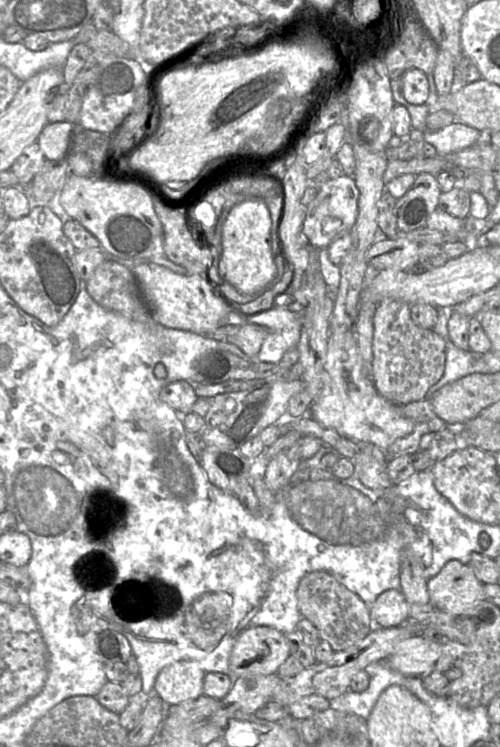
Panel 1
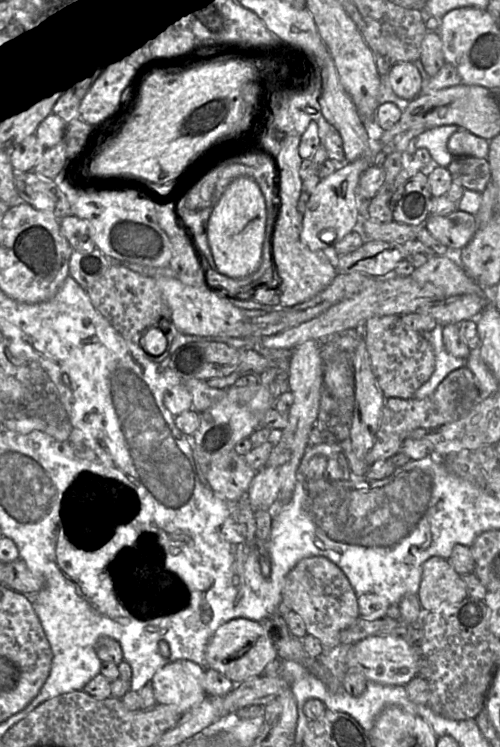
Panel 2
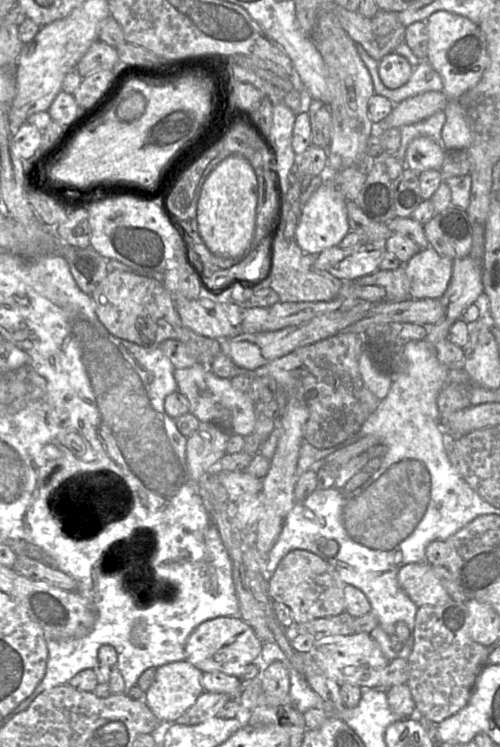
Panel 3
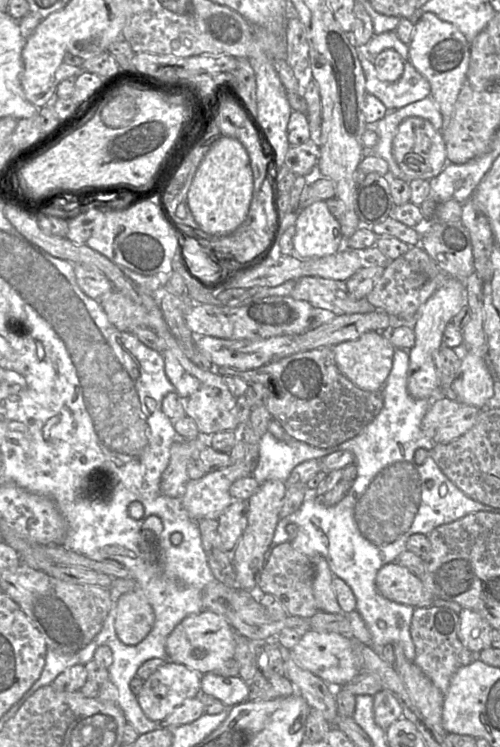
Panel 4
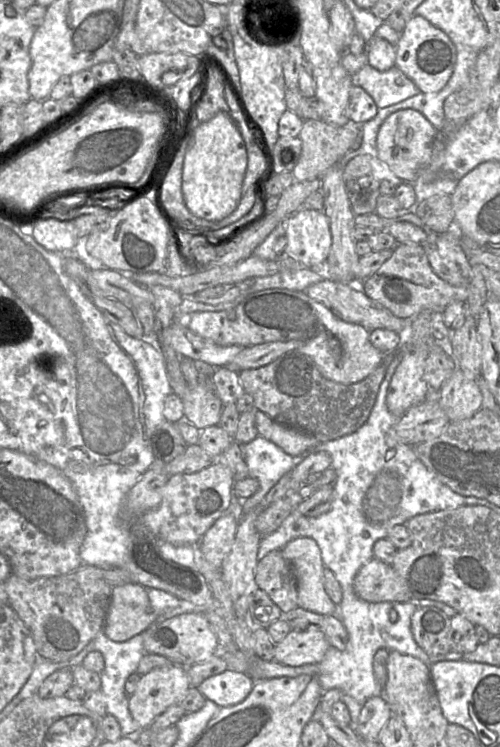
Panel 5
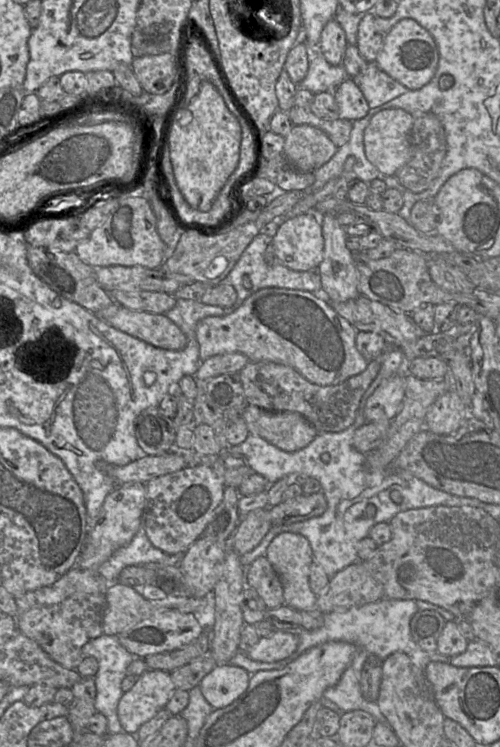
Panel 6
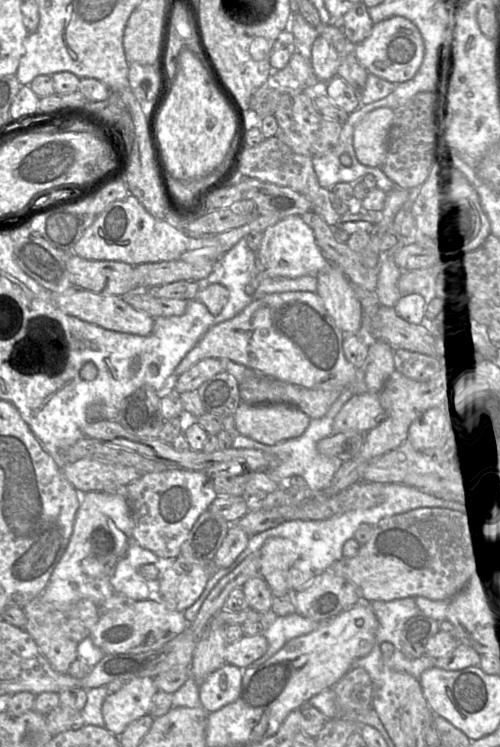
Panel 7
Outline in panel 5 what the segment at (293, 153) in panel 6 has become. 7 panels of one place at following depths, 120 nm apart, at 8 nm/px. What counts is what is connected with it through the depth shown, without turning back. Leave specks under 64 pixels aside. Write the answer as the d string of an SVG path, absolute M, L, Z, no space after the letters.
M322 119L304 120L299 134L302 142L302 152L299 161L292 170L294 182L310 181L321 178L324 172L336 164L348 151L354 151L361 146L363 123L349 120L345 125L338 127Z

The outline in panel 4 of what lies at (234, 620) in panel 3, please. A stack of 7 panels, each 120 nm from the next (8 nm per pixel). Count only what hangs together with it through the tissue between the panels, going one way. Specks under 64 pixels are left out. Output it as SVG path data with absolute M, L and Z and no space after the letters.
M202 610L183 618L166 640L169 661L183 664L201 675L214 673L224 662L233 659L235 652L234 630L220 615Z

